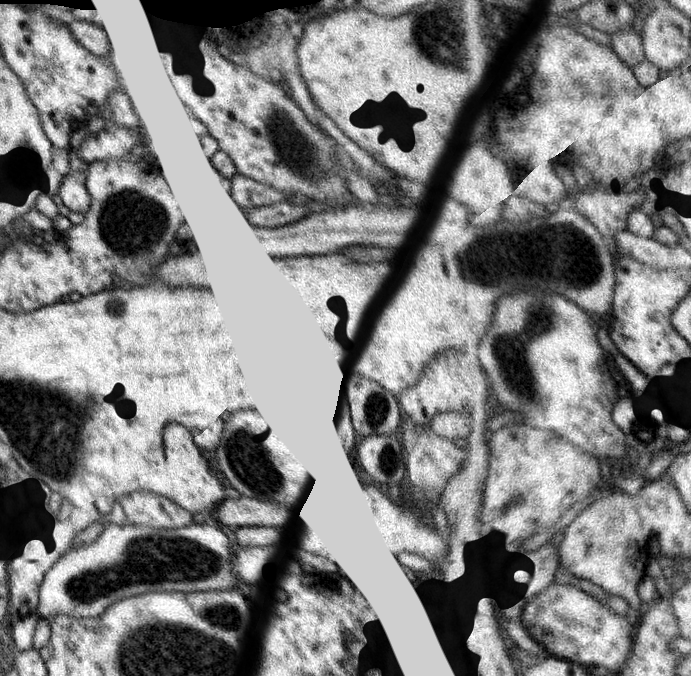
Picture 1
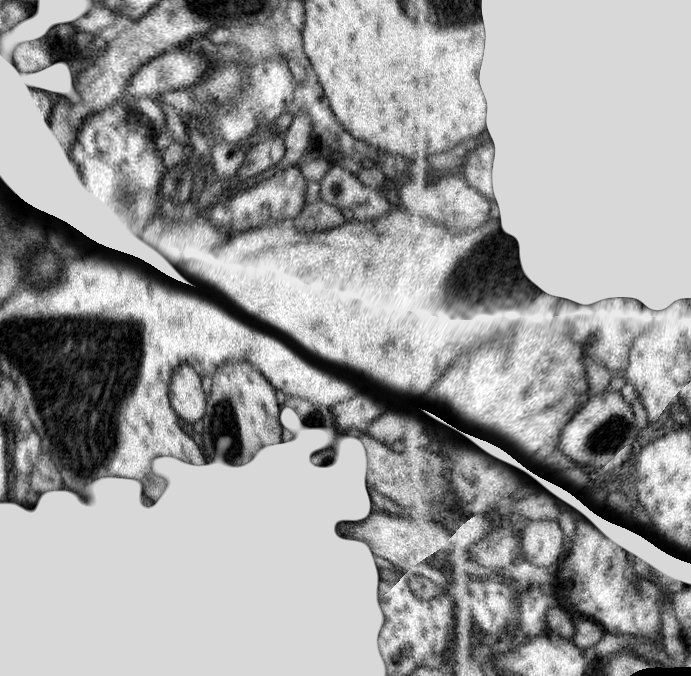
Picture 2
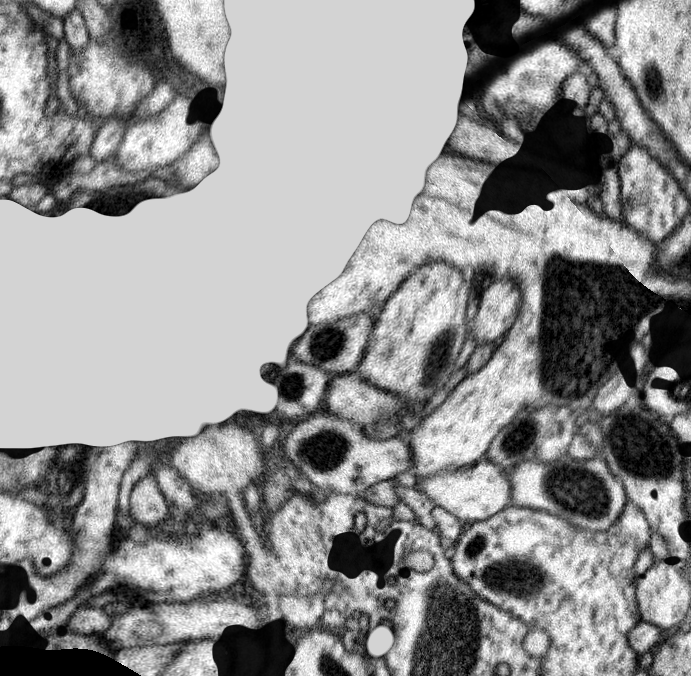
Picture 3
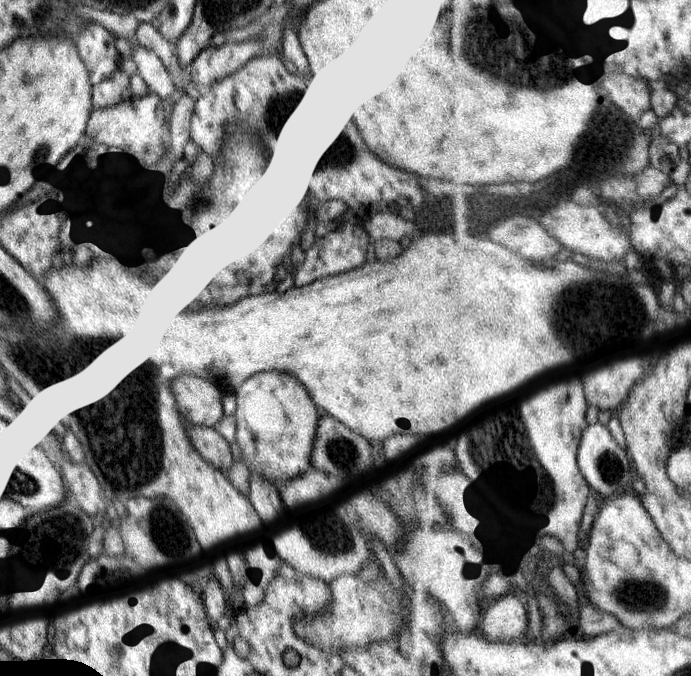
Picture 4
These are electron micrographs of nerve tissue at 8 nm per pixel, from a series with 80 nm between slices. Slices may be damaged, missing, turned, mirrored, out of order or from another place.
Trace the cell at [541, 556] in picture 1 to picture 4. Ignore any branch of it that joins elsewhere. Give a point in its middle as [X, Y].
[506, 620]

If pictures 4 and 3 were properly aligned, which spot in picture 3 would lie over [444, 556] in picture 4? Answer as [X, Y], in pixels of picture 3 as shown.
[198, 450]

